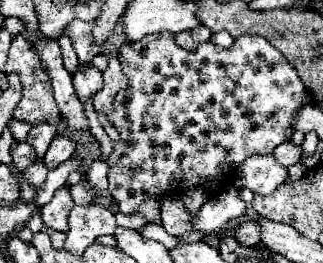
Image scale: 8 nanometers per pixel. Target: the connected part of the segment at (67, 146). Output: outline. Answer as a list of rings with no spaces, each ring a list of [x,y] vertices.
[[[56,136],[44,156],[44,164],[48,168],[58,168],[62,162],[66,162],[74,154],[74,150],[76,150],[76,144],[70,138]]]

